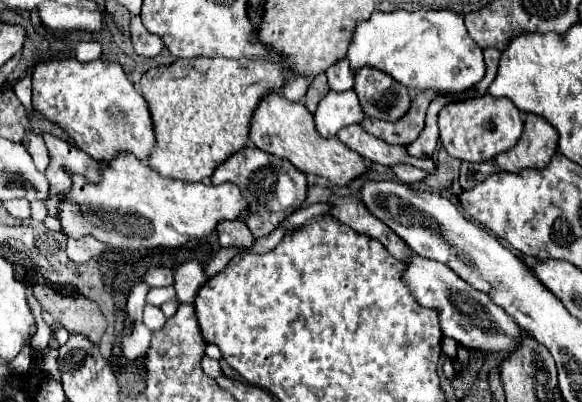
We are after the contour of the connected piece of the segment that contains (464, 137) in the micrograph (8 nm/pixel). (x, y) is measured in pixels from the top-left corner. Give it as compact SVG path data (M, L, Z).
M492 95L472 97L466 101L450 103L442 107L442 111L438 113L442 147L448 151L450 157L470 163L490 161L494 159L494 155L512 147L520 139L522 125L524 125L522 113L506 97L492 97Z

